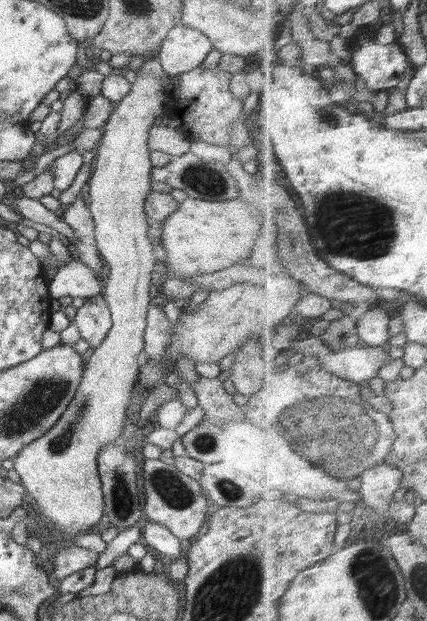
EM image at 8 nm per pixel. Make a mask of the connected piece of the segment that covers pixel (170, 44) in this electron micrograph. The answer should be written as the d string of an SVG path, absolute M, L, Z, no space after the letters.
M180 24L168 31L156 57L168 76L179 76L200 67L212 51L211 40L202 31Z

